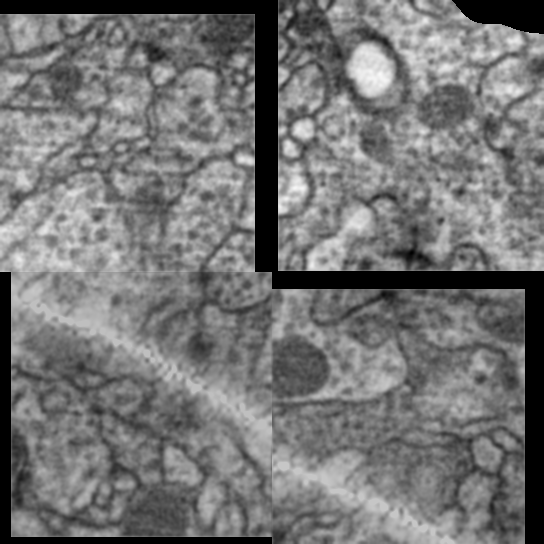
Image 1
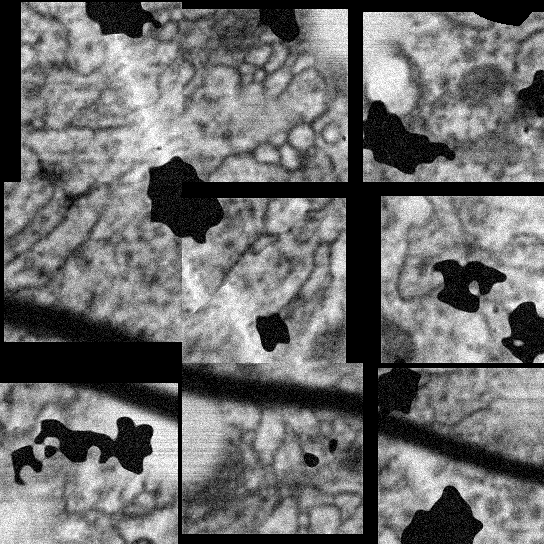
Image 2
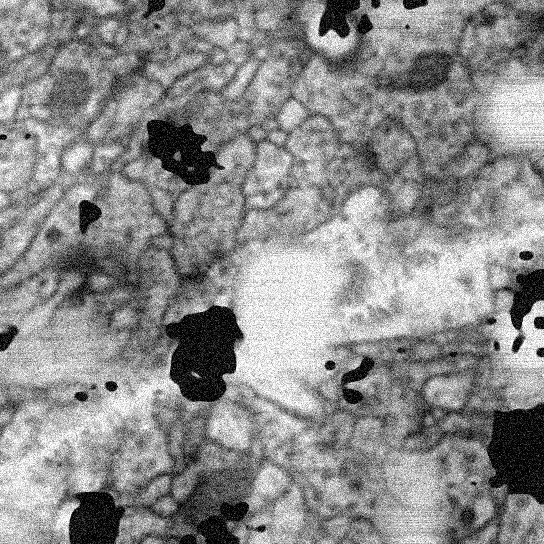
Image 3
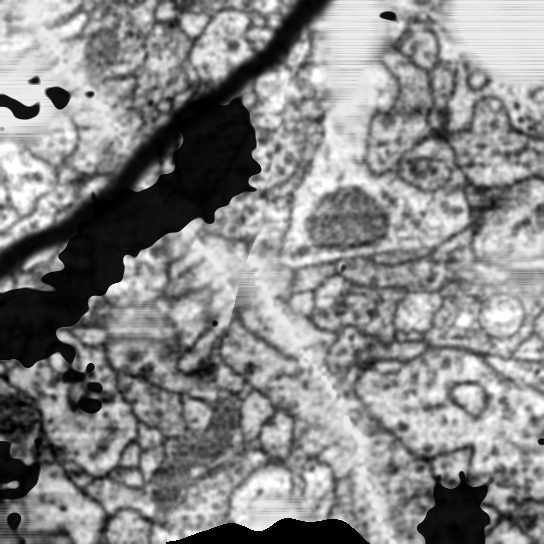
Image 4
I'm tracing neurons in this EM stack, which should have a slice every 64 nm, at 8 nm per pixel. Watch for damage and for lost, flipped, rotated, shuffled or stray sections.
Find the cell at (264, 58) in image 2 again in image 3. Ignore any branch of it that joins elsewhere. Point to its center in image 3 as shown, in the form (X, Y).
(222, 32)

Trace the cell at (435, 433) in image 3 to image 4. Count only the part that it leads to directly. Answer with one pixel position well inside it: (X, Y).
(382, 366)

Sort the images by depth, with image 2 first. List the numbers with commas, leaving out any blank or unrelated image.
2, 1, 4, 3

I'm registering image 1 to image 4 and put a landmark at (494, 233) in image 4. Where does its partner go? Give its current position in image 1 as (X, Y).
(431, 395)

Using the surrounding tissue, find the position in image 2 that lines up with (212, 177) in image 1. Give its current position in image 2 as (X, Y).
(235, 175)

